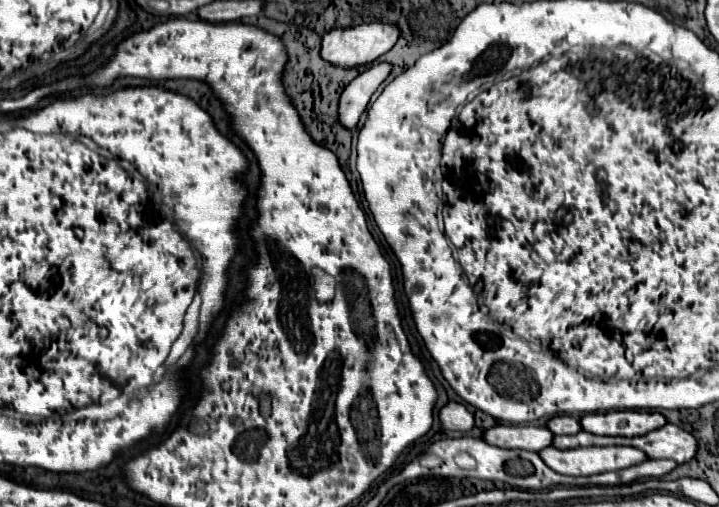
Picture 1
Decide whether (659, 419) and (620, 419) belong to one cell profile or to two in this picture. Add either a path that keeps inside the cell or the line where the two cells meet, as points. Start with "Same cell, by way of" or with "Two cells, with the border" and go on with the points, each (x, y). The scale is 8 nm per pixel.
Same cell, by way of (643, 422), (624, 414)

